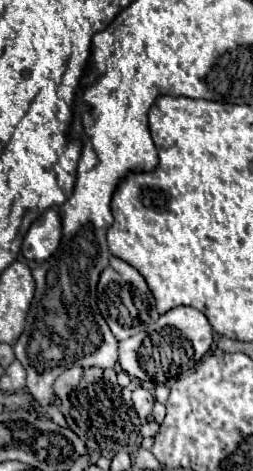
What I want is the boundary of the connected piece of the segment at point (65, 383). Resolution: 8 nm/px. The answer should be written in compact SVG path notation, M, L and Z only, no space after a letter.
M73 365L73 367L65 369L65 371L55 379L55 383L53 383L53 393L55 393L57 397L69 395L69 391L79 383L81 375L83 375L83 369L81 369L79 365Z

